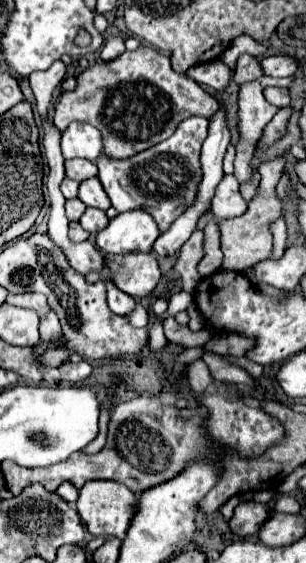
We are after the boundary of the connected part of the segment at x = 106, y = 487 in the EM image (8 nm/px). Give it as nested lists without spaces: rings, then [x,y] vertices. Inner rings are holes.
[[[89,481],[85,483],[85,487],[79,491],[79,499],[77,499],[77,511],[81,515],[81,521],[85,523],[87,531],[91,535],[105,535],[105,537],[119,537],[123,539],[131,519],[135,517],[137,511],[137,495],[131,493],[129,487],[125,487],[123,483],[117,481]]]

